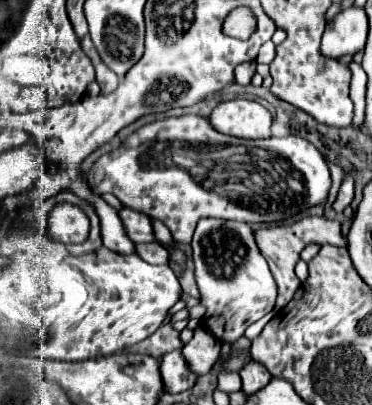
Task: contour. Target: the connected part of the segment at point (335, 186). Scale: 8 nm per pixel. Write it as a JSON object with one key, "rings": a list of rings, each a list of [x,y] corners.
{"rings":[[[329,162],[329,170],[331,170],[331,190],[329,190],[329,196],[327,196],[327,202],[325,202],[325,216],[329,214],[329,210],[331,210],[331,204],[335,202],[335,198],[337,198],[337,192],[339,192],[339,186],[341,186],[341,182],[343,182],[343,178],[345,178],[345,172],[339,168],[339,166],[331,166],[331,162]]]}

